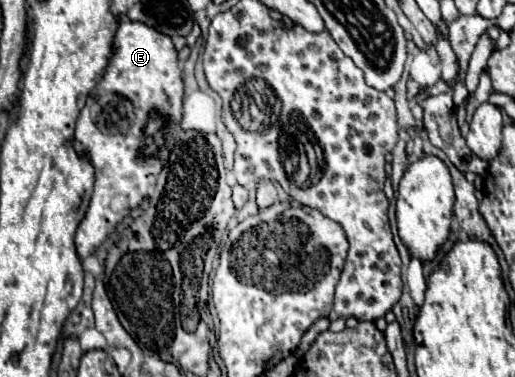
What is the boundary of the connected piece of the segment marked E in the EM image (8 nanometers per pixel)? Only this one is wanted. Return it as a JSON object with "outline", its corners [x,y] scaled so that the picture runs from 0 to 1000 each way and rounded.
{"outline":[[[235,53],[223,143],[181,255],[188,276],[169,276],[157,292],[146,340],[146,393],[169,403],[184,440],[184,504],[146,621],[157,690],[177,679],[227,594],[289,520],[289,499],[305,483],[351,355],[355,207],[336,106],[278,58]]]}

